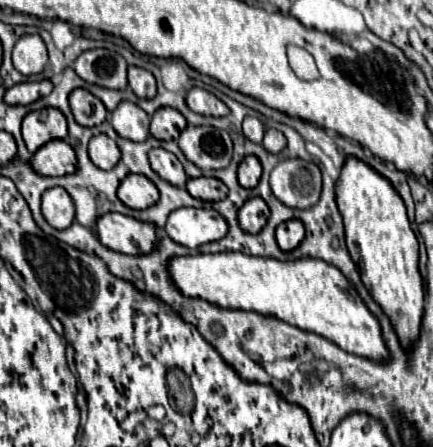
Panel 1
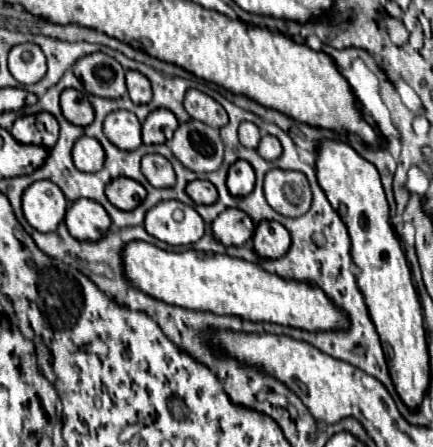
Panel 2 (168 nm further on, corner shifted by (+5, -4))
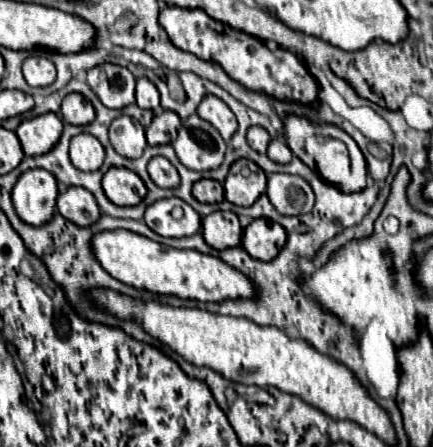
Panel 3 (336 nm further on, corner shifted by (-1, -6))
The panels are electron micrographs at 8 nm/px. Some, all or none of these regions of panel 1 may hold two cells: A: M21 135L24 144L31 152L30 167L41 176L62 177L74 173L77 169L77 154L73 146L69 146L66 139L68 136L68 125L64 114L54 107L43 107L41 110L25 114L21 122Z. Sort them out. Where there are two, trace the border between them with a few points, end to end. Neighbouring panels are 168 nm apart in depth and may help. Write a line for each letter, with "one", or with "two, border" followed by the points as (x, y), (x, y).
A: two, border (65, 140), (63, 138), (50, 139), (31, 153)

